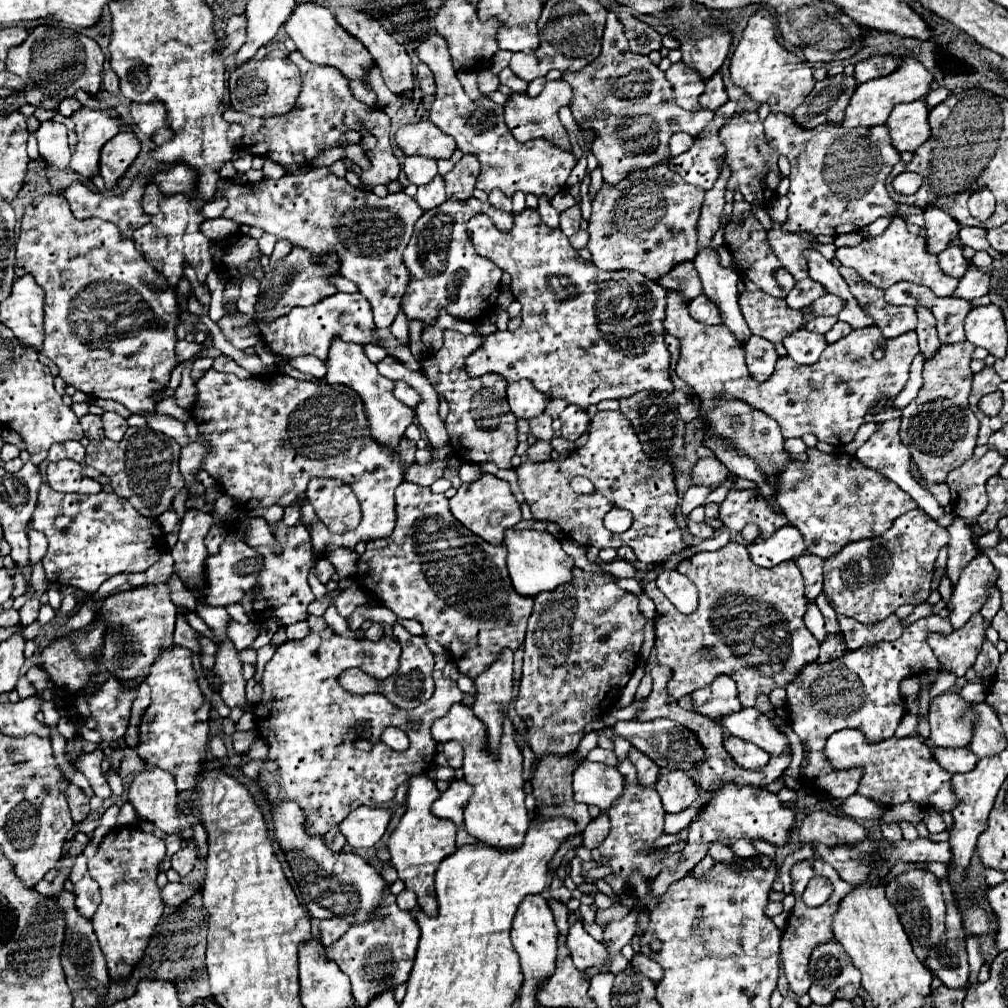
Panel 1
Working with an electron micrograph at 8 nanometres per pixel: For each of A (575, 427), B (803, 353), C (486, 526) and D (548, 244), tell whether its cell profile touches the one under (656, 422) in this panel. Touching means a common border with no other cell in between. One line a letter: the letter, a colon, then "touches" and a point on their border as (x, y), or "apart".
A: apart
B: apart
C: apart
D: touches (646, 390)

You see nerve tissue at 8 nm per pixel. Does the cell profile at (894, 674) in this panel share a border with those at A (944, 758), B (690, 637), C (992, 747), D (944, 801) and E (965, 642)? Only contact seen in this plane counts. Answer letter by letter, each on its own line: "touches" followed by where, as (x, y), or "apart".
A: apart
B: touches (800, 672)
C: apart
D: touches (854, 767)
E: touches (932, 649)

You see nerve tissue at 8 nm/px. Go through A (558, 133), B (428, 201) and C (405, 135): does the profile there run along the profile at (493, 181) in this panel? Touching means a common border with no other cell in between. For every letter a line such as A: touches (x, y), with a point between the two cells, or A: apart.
A: touches (532, 139)
B: apart
C: touches (444, 132)

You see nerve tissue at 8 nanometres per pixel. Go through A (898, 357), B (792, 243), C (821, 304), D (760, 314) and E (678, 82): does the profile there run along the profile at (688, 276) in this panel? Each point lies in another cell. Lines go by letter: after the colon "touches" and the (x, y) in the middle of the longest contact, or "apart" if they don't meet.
A: touches (678, 294)
B: apart
C: apart
D: apart
E: apart

